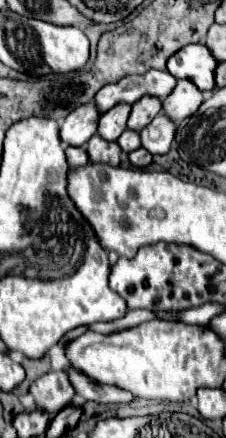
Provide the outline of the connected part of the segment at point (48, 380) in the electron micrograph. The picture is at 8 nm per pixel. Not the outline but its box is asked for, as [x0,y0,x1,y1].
[30,369,76,415]

